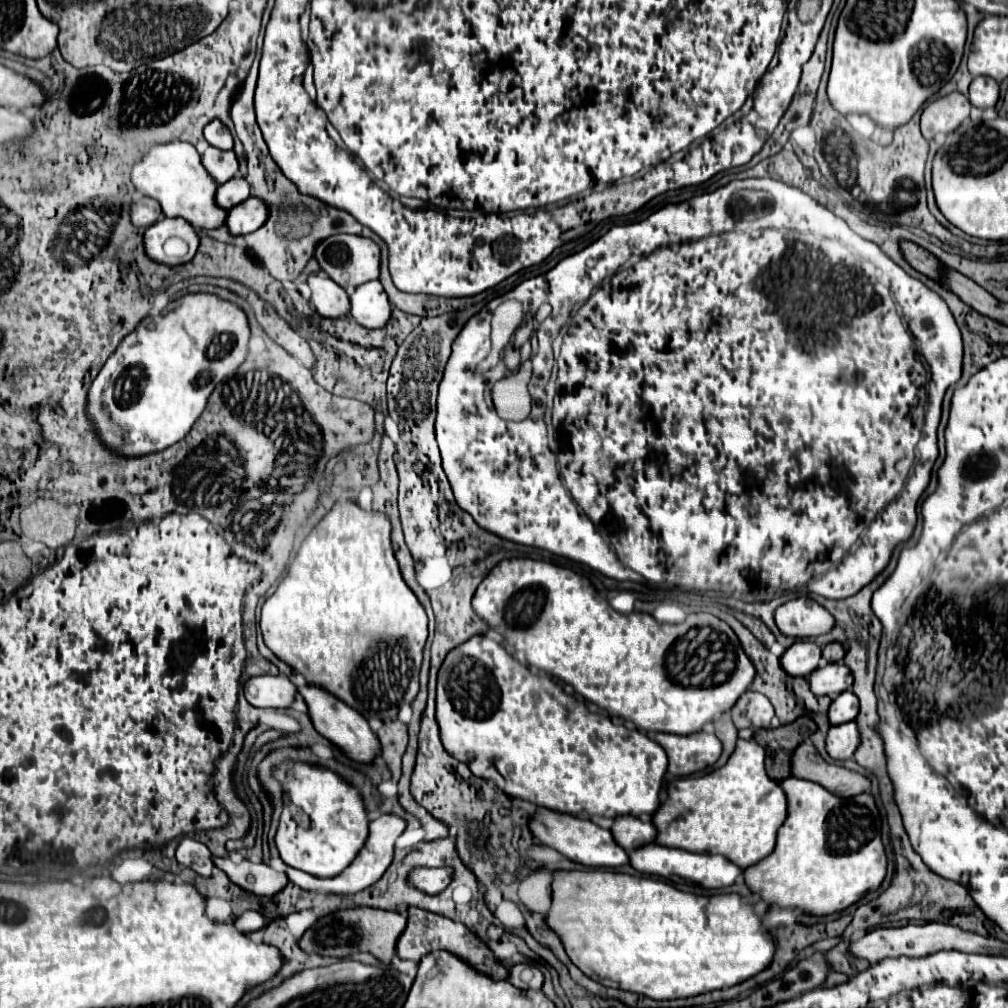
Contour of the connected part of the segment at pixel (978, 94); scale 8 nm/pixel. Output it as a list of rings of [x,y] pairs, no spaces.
[[[975,77],[969,87],[969,101],[973,107],[995,107],[999,99],[999,83],[991,77]]]

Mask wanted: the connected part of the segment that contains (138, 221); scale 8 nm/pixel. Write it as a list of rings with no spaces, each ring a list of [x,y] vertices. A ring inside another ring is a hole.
[[[141,197],[131,205],[131,221],[135,227],[151,227],[163,215],[159,203],[151,197]]]

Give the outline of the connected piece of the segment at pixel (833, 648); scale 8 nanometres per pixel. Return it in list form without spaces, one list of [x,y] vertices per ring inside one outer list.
[[[829,643],[829,645],[825,645],[825,649],[823,649],[823,659],[829,661],[829,663],[841,661],[843,655],[845,655],[845,649],[843,649],[841,643]]]

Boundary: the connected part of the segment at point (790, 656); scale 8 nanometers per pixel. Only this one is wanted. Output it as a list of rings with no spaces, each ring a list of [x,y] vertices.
[[[795,641],[781,657],[781,667],[791,677],[809,677],[821,661],[821,649],[813,641]]]

